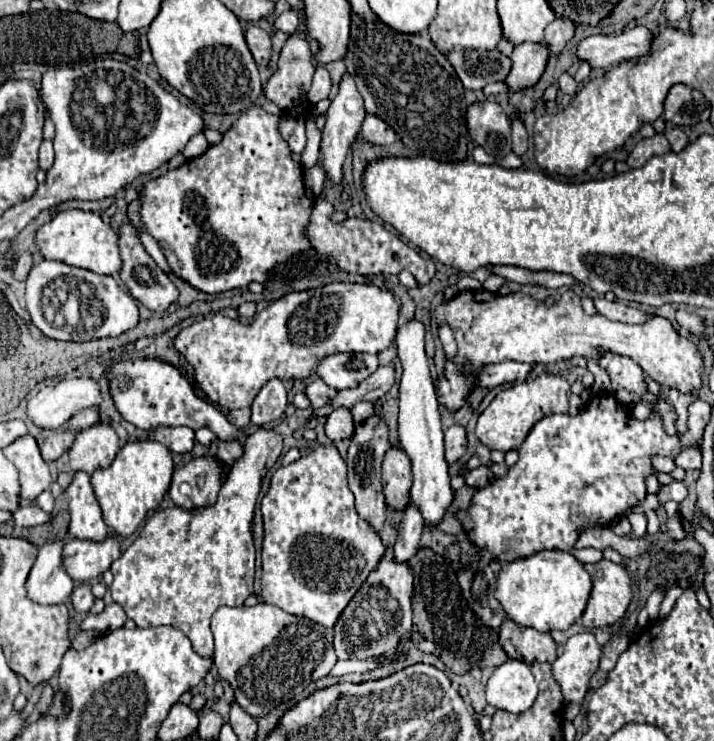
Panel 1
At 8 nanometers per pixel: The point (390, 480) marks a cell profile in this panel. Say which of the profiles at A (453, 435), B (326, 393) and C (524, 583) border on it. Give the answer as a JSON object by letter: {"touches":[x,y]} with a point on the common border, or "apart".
{"A":"apart","B":"apart","C":"apart"}

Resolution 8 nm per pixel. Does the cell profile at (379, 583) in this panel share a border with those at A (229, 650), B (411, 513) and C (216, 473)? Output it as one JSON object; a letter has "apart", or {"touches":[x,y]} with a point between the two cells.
{"A":{"touches":[332,642]},"B":{"touches":[397,560]},"C":"apart"}

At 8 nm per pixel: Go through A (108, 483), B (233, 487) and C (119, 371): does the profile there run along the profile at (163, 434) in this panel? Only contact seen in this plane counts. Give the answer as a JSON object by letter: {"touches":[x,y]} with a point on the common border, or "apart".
{"A":{"touches":[161,443]},"B":"apart","C":{"touches":[172,426]}}

